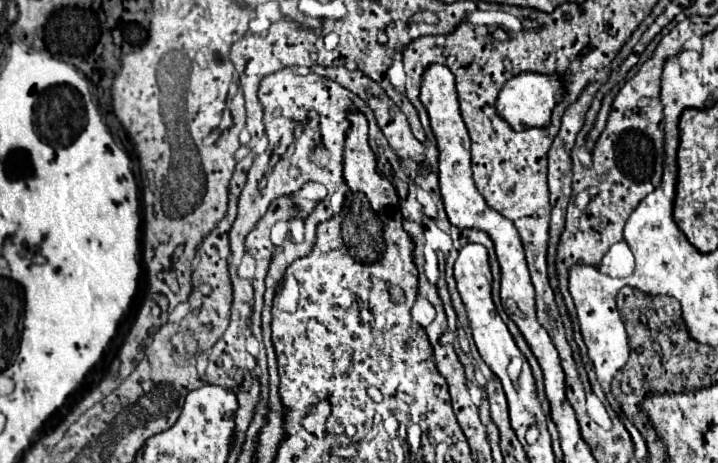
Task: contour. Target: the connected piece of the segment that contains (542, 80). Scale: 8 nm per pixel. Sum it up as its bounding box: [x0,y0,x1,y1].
[496,72,564,130]

